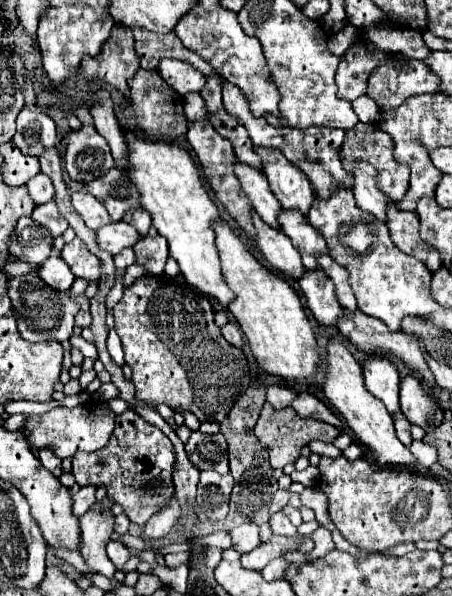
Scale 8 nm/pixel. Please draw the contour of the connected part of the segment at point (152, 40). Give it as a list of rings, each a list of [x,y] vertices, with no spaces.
[[[133,28],[133,36],[135,36],[135,52],[141,60],[141,68],[145,70],[157,70],[159,58],[177,58],[193,64],[205,76],[215,74],[213,68],[203,58],[197,58],[197,54],[193,54],[183,46],[183,42],[177,38],[175,32],[153,34],[145,28]]]

